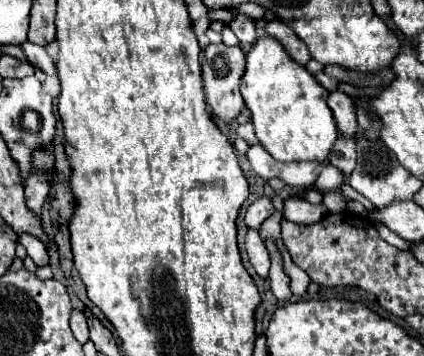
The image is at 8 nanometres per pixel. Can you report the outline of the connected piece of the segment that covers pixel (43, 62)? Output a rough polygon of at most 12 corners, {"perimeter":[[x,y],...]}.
{"perimeter":[[23,43],[29,63],[45,75],[55,75],[55,61],[45,47]]}

